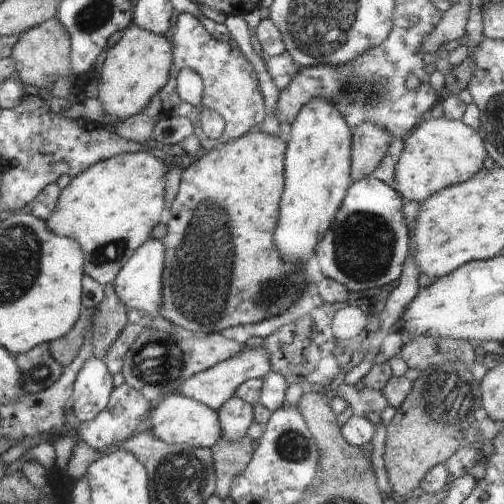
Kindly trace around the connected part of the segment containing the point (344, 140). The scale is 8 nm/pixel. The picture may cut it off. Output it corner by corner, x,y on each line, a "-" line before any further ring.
314,98
300,108
290,132
291,136
287,140
285,150
284,190
279,202
280,216
278,216
278,224
274,230
274,244
284,256
284,260
294,260
294,262
306,265
308,260
316,254
318,242
328,232
330,224
334,222
334,217
346,196
346,191
353,183
350,178
351,129
348,128
342,114
336,110
332,102
324,98

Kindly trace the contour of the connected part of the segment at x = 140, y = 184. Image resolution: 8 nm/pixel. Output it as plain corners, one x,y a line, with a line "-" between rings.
145,151
97,162
61,190
54,212
45,221
46,228
77,240
85,253
86,274
103,287
113,284
136,248
150,239
152,228
166,218
166,173
163,158

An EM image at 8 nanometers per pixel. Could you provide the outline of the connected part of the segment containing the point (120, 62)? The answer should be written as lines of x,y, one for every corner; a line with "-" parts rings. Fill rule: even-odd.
138,25
127,28
106,51
106,59
99,71
96,99
109,117
130,118
146,108
152,96
162,90
168,82
172,63
173,46
165,35
154,34

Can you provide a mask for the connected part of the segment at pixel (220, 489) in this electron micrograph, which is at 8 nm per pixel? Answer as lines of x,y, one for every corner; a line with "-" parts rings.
246,435
238,442
230,442
224,436
211,447
216,472
215,494
222,500
228,498
232,480
244,472
252,458
252,440

